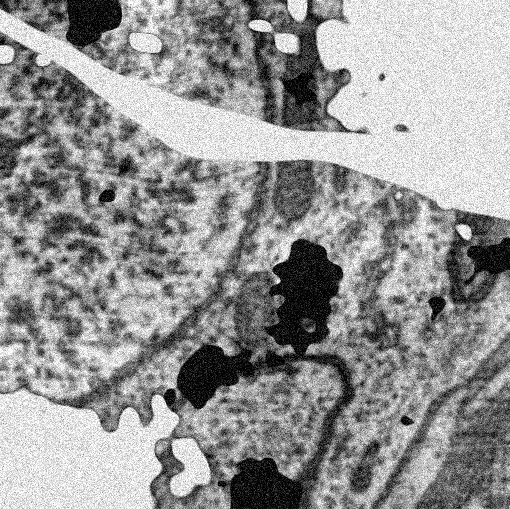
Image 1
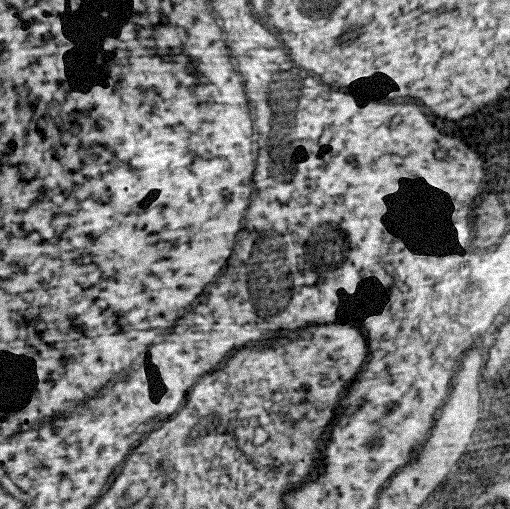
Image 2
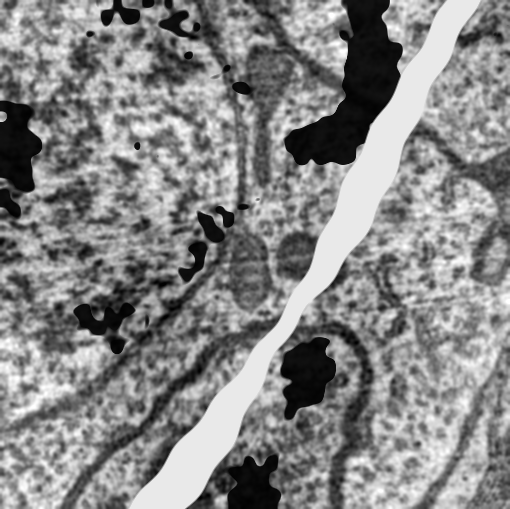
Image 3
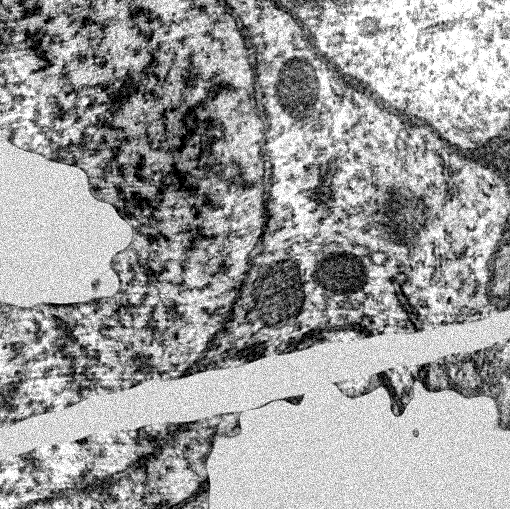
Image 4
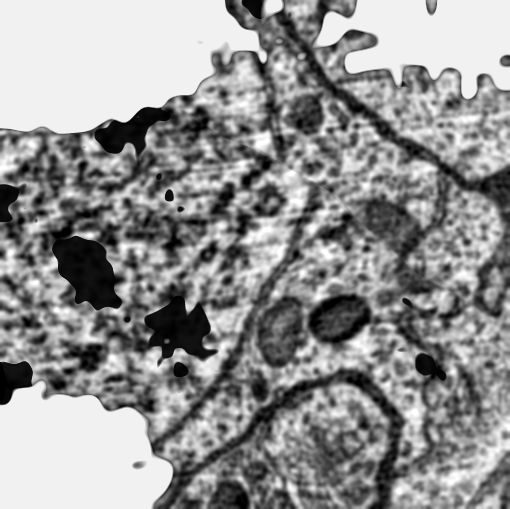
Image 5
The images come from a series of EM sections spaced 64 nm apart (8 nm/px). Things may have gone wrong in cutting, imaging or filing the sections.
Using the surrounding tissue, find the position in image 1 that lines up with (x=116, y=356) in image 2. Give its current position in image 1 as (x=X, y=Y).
(x=109, y=367)

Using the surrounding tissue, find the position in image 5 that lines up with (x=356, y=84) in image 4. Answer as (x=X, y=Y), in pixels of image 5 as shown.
(x=359, y=114)

